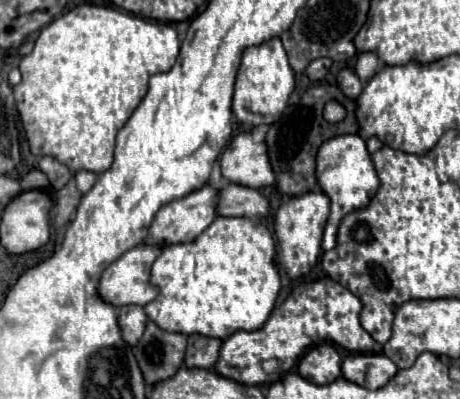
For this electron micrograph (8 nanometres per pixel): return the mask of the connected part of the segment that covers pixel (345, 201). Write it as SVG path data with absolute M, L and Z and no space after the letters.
M343 134L343 136L335 136L327 142L323 142L323 146L319 148L319 156L317 156L315 176L317 176L319 188L331 200L331 216L326 222L321 243L322 250L329 251L335 248L337 228L339 228L341 220L353 210L367 208L367 204L371 202L371 198L375 196L375 192L379 188L379 178L375 174L373 162L365 148L365 140L357 134Z

